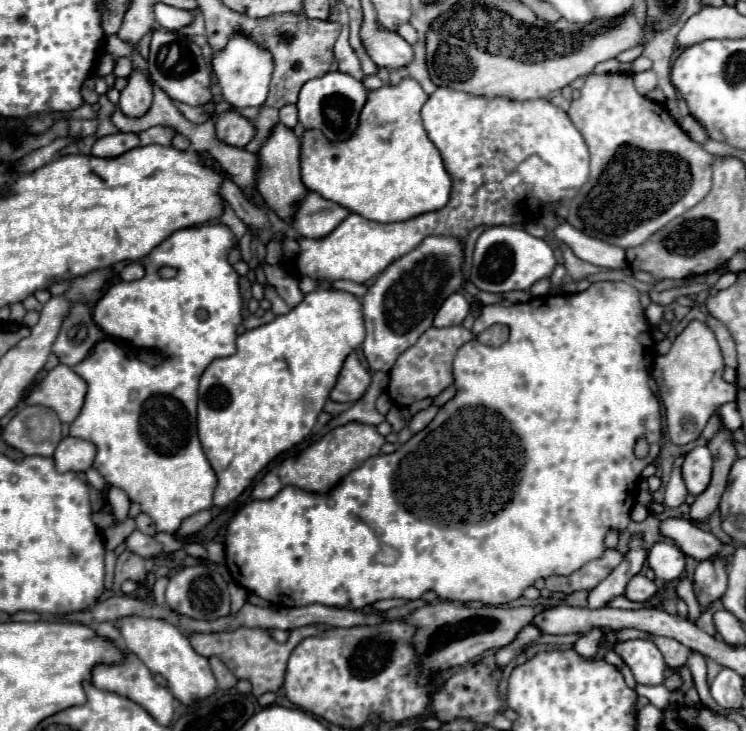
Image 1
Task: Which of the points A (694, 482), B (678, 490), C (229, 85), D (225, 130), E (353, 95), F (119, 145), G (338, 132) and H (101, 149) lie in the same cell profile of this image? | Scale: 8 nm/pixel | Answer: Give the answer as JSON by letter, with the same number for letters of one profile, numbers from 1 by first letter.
{"A":1,"B":2,"C":3,"D":4,"E":5,"F":6,"G":5,"H":6}

